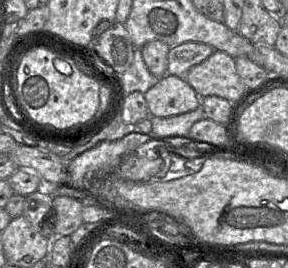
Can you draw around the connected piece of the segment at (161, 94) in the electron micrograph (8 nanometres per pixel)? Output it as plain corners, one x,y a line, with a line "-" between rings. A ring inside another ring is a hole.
166,74
145,94
149,115
167,118
195,110
201,105
201,97
186,82

